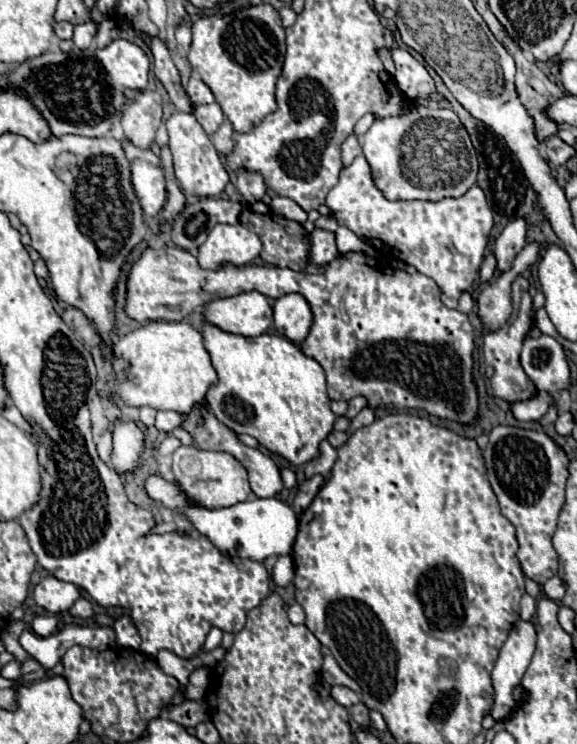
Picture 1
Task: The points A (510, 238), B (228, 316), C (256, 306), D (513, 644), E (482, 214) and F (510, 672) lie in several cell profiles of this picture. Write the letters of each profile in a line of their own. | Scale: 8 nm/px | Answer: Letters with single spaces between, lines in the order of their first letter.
A
B C
D F
E

